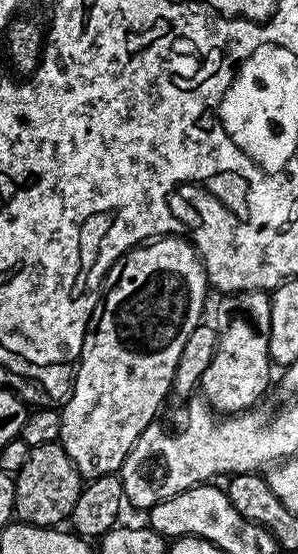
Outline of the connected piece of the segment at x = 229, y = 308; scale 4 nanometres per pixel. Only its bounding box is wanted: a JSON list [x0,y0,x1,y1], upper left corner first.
[200,292,272,414]

